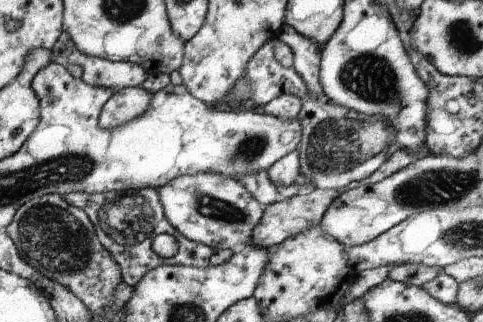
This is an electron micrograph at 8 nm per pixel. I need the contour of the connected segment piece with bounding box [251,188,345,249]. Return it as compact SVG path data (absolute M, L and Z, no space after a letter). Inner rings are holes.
M317 189L315 192L311 192L308 195L295 195L290 199L284 201L278 201L275 204L269 205L265 210L265 216L261 220L260 224L255 228L253 232L253 238L251 238L251 244L253 246L261 246L261 248L274 248L276 245L285 242L285 240L307 230L309 226L317 226L325 218L329 208L333 206L333 203L345 189Z

